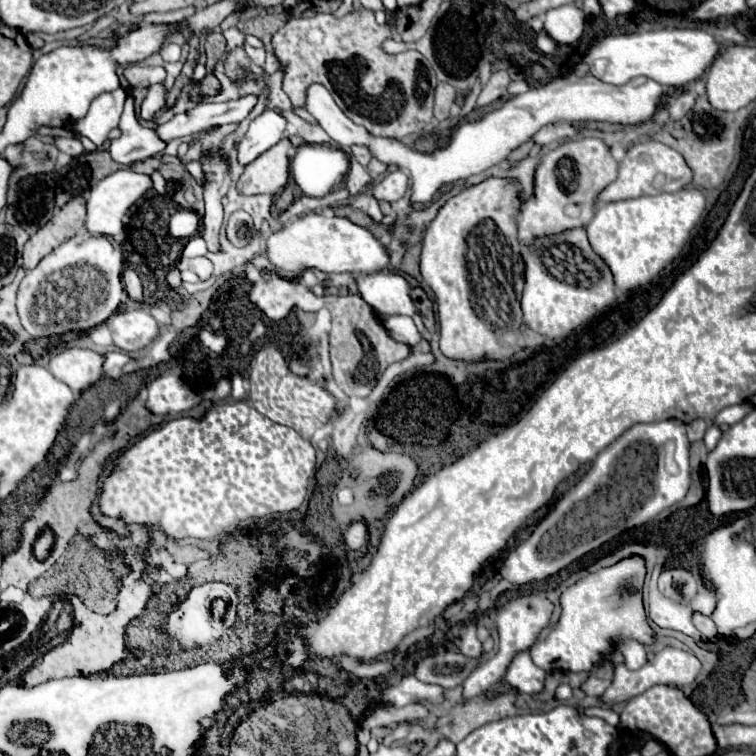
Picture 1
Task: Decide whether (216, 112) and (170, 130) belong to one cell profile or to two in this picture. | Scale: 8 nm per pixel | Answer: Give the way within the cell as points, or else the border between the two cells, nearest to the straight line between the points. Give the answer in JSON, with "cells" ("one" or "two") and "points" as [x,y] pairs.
{"cells":"one","points":[[202,116],[176,129]]}

